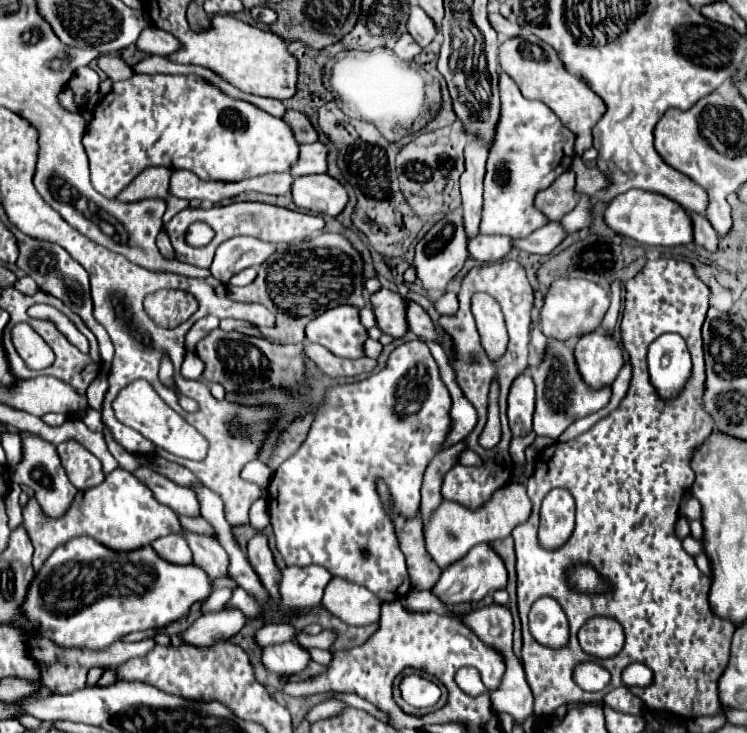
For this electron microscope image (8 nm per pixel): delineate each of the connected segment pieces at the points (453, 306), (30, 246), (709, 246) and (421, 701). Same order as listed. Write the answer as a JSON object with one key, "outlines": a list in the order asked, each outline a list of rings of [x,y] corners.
{"outlines":[[[[447,291],[437,303],[435,303],[437,311],[441,315],[453,315],[457,309],[459,309],[459,301],[457,301],[457,295],[453,291]]],[[[17,237],[17,243],[19,243],[17,267],[23,269],[29,277],[33,277],[41,291],[61,299],[73,313],[77,313],[85,321],[85,325],[93,331],[93,335],[99,341],[101,359],[105,363],[109,363],[113,359],[113,343],[111,343],[107,331],[103,329],[103,325],[97,323],[93,316],[93,301],[91,301],[91,295],[89,295],[89,275],[85,273],[85,269],[79,263],[75,263],[67,255],[67,251],[63,251],[59,245],[53,245],[53,243],[47,243],[47,241],[37,241],[33,237]]],[[[691,213],[691,219],[693,219],[693,229],[695,229],[695,243],[705,247],[707,251],[717,251],[717,235],[715,235],[715,229],[711,227],[711,223],[707,221],[707,217],[703,215],[695,215]]],[[[405,675],[401,679],[401,697],[411,707],[429,707],[439,701],[441,689],[437,683],[421,679],[419,675]]]]}

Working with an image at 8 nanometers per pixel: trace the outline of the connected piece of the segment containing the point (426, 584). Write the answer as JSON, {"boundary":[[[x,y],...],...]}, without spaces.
{"boundary":[[[417,515],[413,521],[395,517],[395,527],[397,527],[401,551],[407,557],[407,569],[413,589],[431,589],[437,583],[441,569],[425,549],[421,517]]]}

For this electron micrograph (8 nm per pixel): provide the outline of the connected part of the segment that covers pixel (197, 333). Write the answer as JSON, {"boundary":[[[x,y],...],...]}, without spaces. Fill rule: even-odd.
{"boundary":[[[203,317],[199,319],[187,333],[185,337],[185,349],[187,351],[195,351],[195,345],[199,339],[203,339],[209,331],[217,329],[219,327],[219,319],[217,317]]]}

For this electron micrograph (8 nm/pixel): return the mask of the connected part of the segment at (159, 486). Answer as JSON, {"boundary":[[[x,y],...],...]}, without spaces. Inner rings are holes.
{"boundary":[[[139,467],[135,471],[135,477],[143,479],[147,487],[151,487],[155,499],[167,507],[171,507],[175,513],[187,515],[187,517],[199,517],[199,501],[195,499],[195,493],[187,487],[181,487],[173,483],[171,479],[163,475],[153,475],[149,467]]]}

